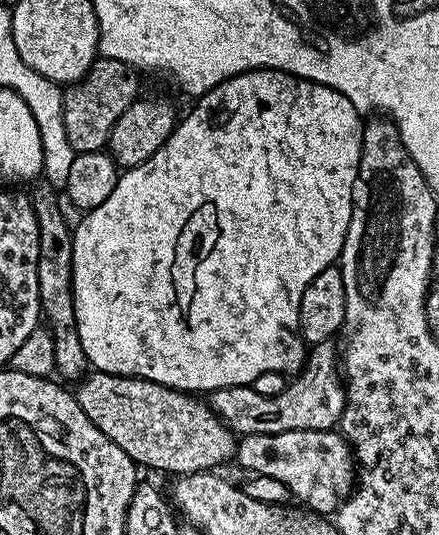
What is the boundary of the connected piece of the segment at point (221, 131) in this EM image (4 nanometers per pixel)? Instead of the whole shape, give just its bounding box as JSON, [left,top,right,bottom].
[71,69,364,393]

